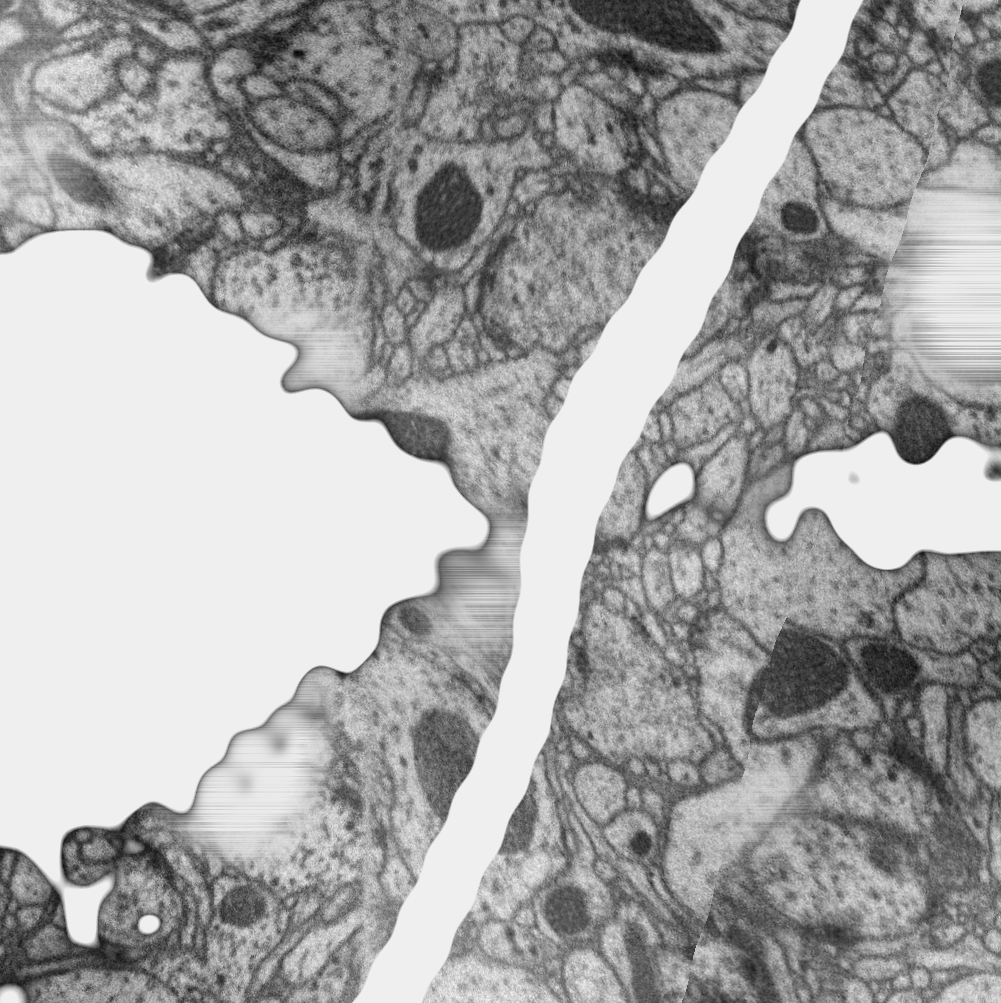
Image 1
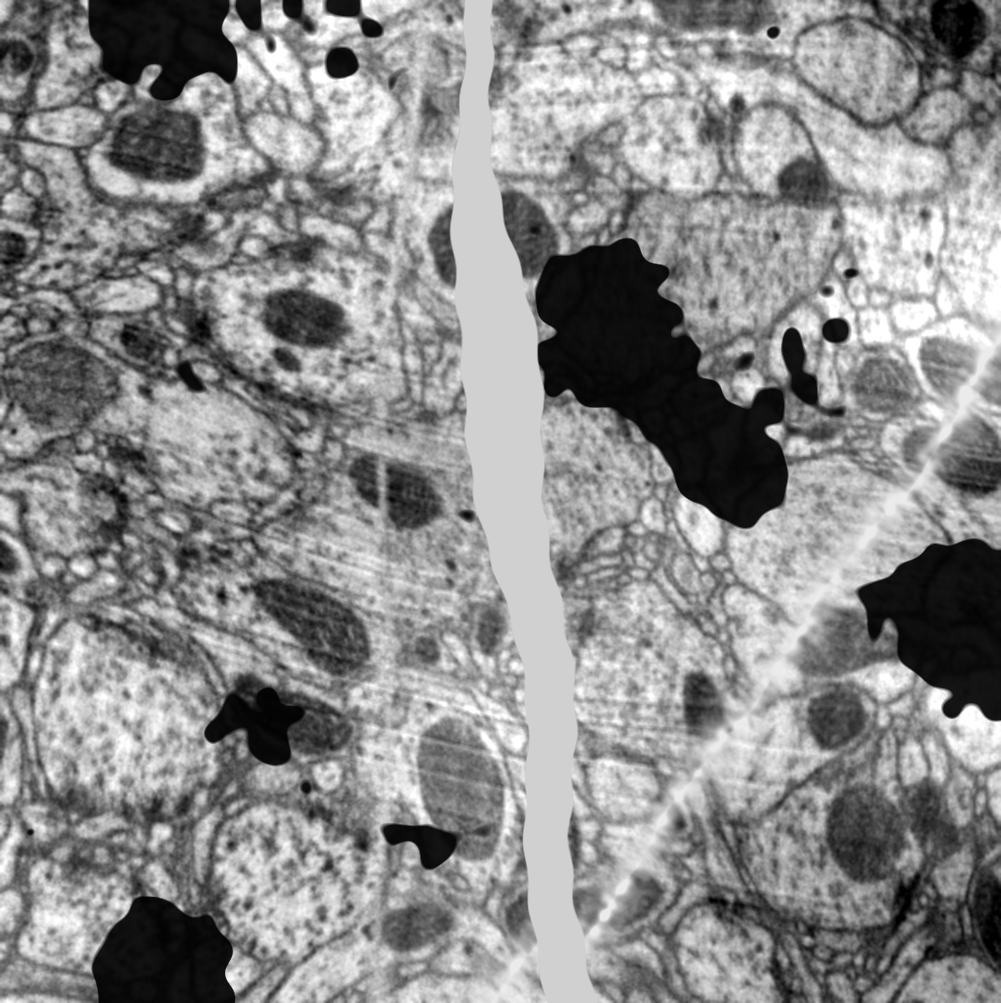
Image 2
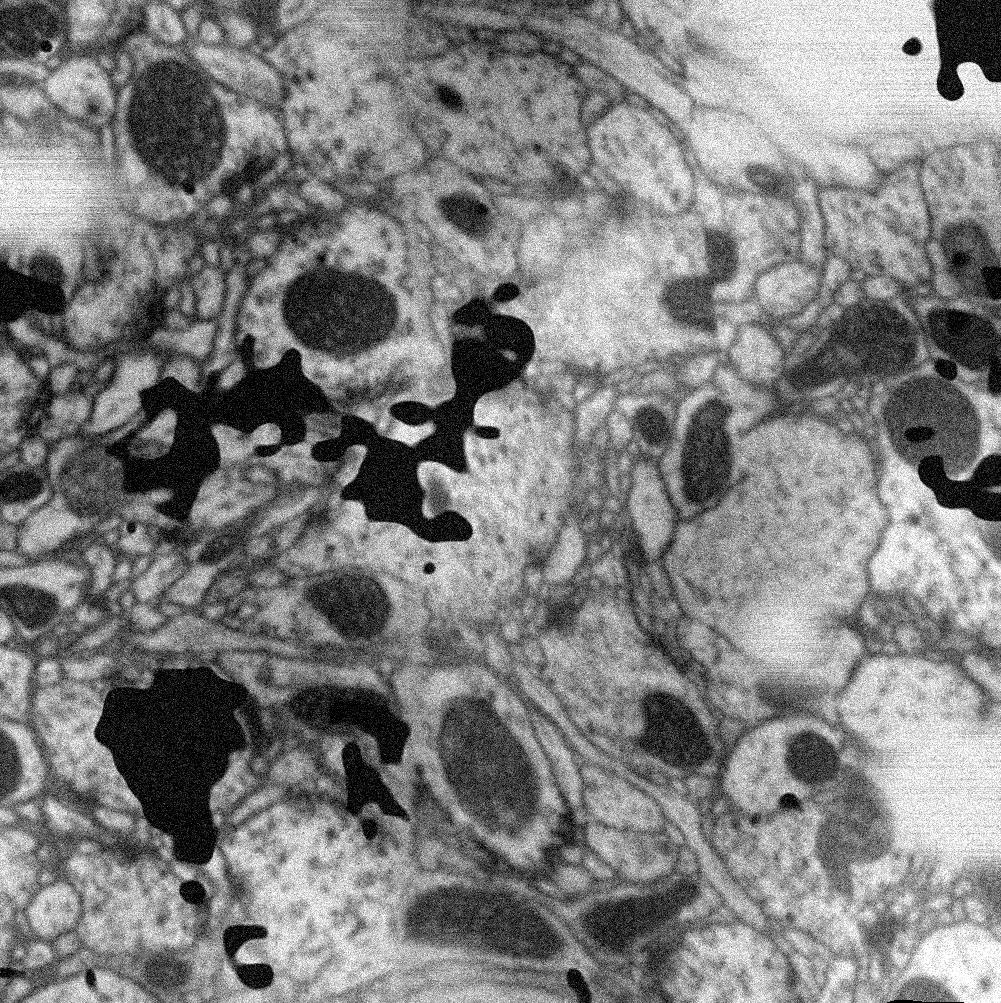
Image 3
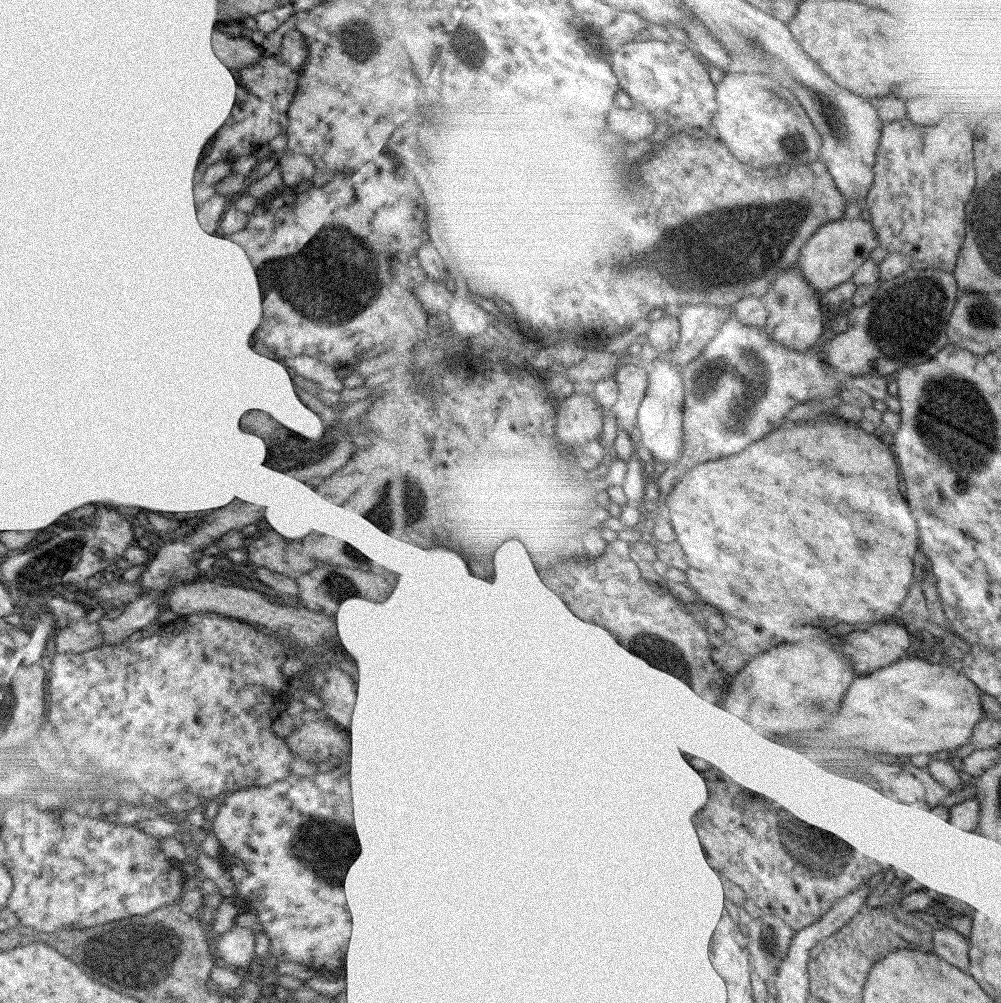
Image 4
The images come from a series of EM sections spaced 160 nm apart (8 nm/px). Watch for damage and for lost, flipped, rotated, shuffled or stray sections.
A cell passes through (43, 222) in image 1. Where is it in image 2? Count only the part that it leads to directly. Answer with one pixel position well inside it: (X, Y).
(13, 204)

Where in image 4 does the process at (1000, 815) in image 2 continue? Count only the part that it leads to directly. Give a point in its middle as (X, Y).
(989, 735)

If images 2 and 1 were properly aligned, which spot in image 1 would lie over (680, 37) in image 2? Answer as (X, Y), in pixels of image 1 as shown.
(589, 28)

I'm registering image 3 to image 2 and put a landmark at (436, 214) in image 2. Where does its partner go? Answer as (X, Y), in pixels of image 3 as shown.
(441, 183)

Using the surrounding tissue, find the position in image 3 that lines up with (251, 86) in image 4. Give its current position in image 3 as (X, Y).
(246, 100)

